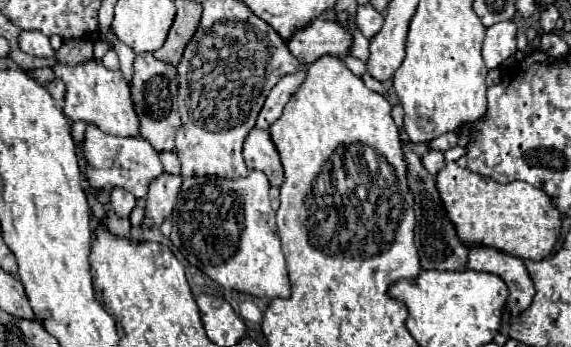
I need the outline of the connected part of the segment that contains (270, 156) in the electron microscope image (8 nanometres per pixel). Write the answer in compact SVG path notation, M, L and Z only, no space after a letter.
M253 128L249 132L249 136L245 138L245 144L243 144L243 156L245 156L247 168L265 172L271 186L283 184L283 180L285 180L283 166L281 166L277 148L271 142L271 136L269 136L267 130Z

